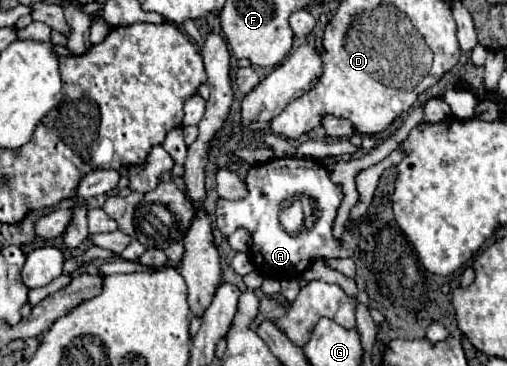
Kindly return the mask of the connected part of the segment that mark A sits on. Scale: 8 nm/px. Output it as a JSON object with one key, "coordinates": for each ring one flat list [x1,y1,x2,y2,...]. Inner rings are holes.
{"coordinates":[[283,157,283,159,271,159,271,161,267,161,267,163,263,163,263,165,251,165,249,167,249,171,247,171,247,177,245,177,245,185,247,185,247,197,243,197,243,199,237,199,237,201,230,201,226,199,218,199,217,208,216,208,216,226,223,233,225,237,228,237,239,227,243,227,243,229,247,229,249,233,251,233,251,237,253,237,253,243,251,243,251,257,253,257,253,263,255,263,255,269,263,275,263,277,273,277,273,279,291,279,291,277,295,277,295,275,301,275,315,259,319,259,319,257,351,257,353,255,353,251,355,251,355,247,357,247,357,231,347,231,345,233,345,237,343,237,343,243,339,243,339,241,335,241,333,239,333,221,335,221,335,217,337,217,337,209,339,209,339,205,341,205,341,201,343,201,343,191,341,191,341,185,337,185,337,183,333,183,331,179,329,179,329,175,327,175,327,167,325,165,321,165,321,163,317,163,317,161,305,161,305,159,297,159,297,157],[291,197,295,197,295,199,299,199,301,203,303,203,303,211,305,211,305,223,303,223,303,229,299,231,299,233,293,233,293,235,289,235,283,227,281,227,281,223,279,223,279,211,281,211,281,207,283,207,283,201,285,199,291,199]]}

